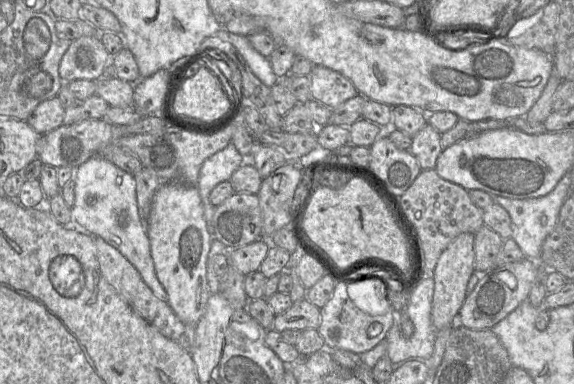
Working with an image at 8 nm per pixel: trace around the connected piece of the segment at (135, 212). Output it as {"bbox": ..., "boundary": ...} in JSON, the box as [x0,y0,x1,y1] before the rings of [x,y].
{"bbox":[72,156,168,302],"boundary":[[[94,156],[75,169],[74,181],[72,225],[94,237],[102,238],[116,248],[139,271],[153,293],[162,301],[168,302],[168,294],[156,275],[146,224],[139,214],[134,175],[120,169],[103,156]]]}

